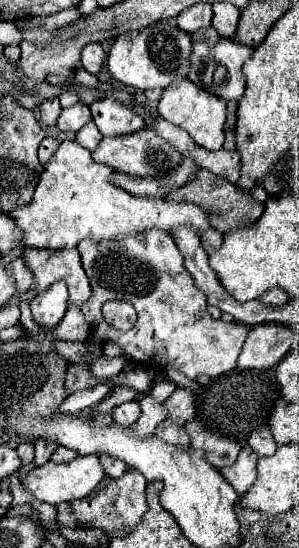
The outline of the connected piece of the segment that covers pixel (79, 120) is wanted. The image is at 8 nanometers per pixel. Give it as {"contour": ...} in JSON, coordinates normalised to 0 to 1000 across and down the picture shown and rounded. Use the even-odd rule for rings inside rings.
{"contour":[[[254,188],[227,199],[207,199],[201,214],[194,214],[194,224],[187,232],[201,239],[221,239],[221,243],[254,243],[274,228],[288,228],[301,221],[301,195],[281,192],[281,188]]]}

